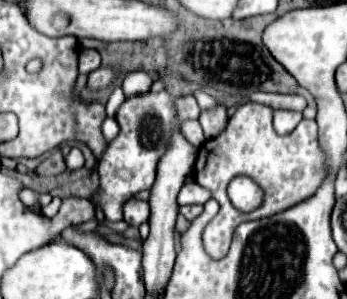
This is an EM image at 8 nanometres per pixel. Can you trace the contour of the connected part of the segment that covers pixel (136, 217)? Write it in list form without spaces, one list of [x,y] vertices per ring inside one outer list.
[[[130,199],[124,203],[124,221],[132,227],[140,227],[144,221],[148,221],[150,207],[146,201],[140,199]]]

